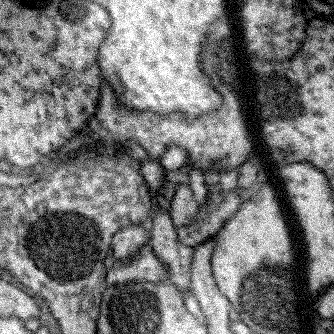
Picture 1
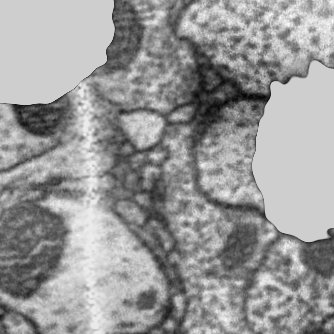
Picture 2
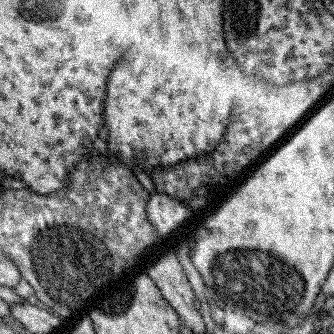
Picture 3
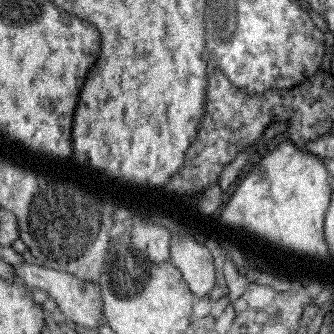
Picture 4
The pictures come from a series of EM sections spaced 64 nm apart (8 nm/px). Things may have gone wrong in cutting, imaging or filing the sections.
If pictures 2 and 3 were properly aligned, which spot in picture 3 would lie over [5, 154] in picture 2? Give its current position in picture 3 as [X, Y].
[163, 321]

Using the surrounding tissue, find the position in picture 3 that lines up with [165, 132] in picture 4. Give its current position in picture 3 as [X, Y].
[198, 122]

